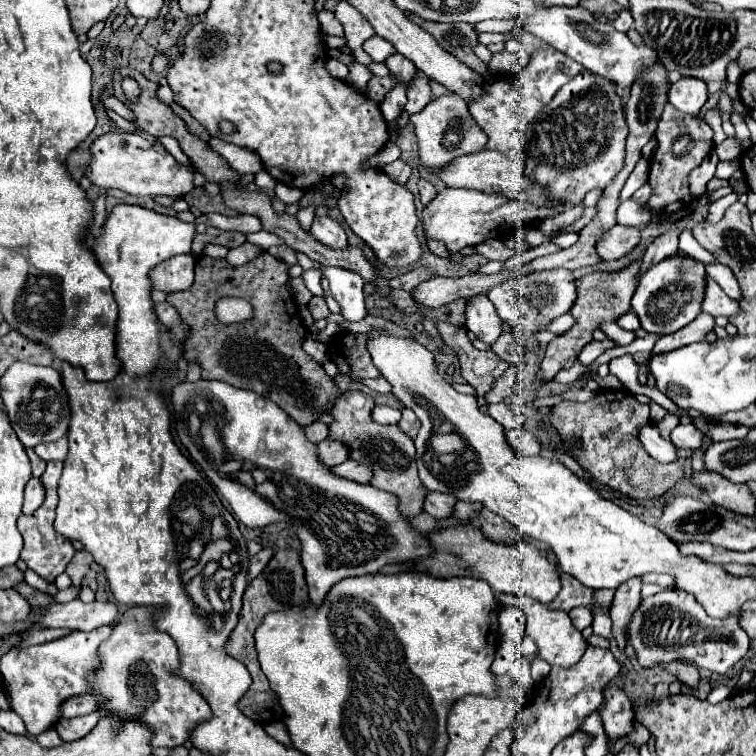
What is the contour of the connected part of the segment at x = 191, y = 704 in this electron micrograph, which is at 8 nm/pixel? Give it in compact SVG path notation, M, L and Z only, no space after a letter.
M129 607L115 623L111 637L101 643L99 655L103 667L91 677L91 693L99 693L109 699L107 711L119 717L135 717L139 721L145 721L153 729L153 747L183 745L185 741L189 741L191 731L199 723L209 721L213 717L209 703L199 695L199 691L191 689L191 683L179 677L179 649L171 635L155 629L155 609Z

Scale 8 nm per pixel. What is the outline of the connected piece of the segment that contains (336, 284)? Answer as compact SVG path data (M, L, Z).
M323 267L323 275L329 279L329 293L341 305L341 315L347 321L361 321L365 311L365 293L363 293L363 277L359 273L339 269L339 267Z

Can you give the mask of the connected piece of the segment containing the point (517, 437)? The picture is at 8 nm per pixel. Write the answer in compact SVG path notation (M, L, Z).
M523 427L505 431L505 437L507 437L509 445L513 447L513 451L519 457L531 457L531 455L539 455L541 453L541 441L539 441L539 437L533 435L533 433L529 433Z

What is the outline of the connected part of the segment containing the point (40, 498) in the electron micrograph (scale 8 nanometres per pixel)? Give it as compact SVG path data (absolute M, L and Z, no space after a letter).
M33 477L29 483L27 483L27 489L25 489L25 503L23 503L23 513L25 515L31 515L35 513L45 501L45 487L43 483Z

